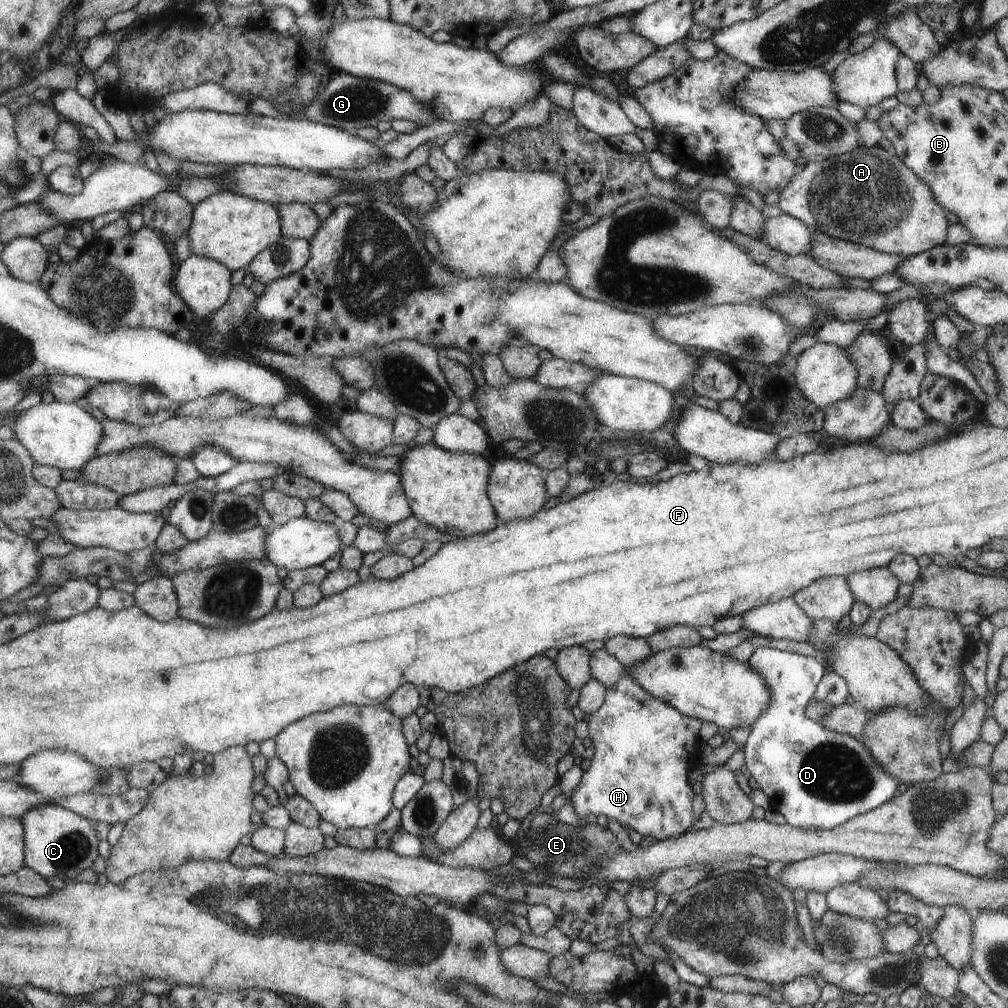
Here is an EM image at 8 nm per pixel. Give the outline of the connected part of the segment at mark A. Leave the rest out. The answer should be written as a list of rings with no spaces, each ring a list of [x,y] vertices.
[[[874,145],[870,148],[866,148],[866,146],[858,146],[854,150],[838,156],[832,155],[830,158],[810,160],[808,163],[800,167],[800,169],[801,171],[790,179],[786,188],[779,192],[779,205],[782,209],[782,213],[789,214],[794,218],[801,220],[813,230],[820,230],[820,232],[830,235],[831,237],[855,242],[856,244],[873,248],[878,252],[901,254],[909,257],[920,255],[921,252],[929,251],[930,248],[946,245],[946,234],[948,234],[950,221],[952,219],[950,213],[942,206],[942,204],[938,204],[937,198],[934,197],[933,190],[930,188],[929,184],[926,184],[926,182],[922,180],[922,178],[919,177],[917,173],[915,173],[913,169],[911,169],[897,154],[889,154],[888,150],[884,150],[878,145]]]

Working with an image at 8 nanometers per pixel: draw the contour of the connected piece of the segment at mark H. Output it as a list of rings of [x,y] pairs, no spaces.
[[[624,674],[607,688],[605,703],[590,715],[588,723],[595,753],[590,760],[590,768],[583,771],[582,780],[572,798],[581,821],[597,824],[597,815],[605,814],[608,819],[617,820],[621,825],[636,830],[642,836],[652,836],[657,841],[676,838],[688,831],[694,824],[694,790],[688,782],[690,750],[696,750],[696,734],[698,728],[702,728],[700,719],[686,716],[674,705],[652,696],[630,674]]]

